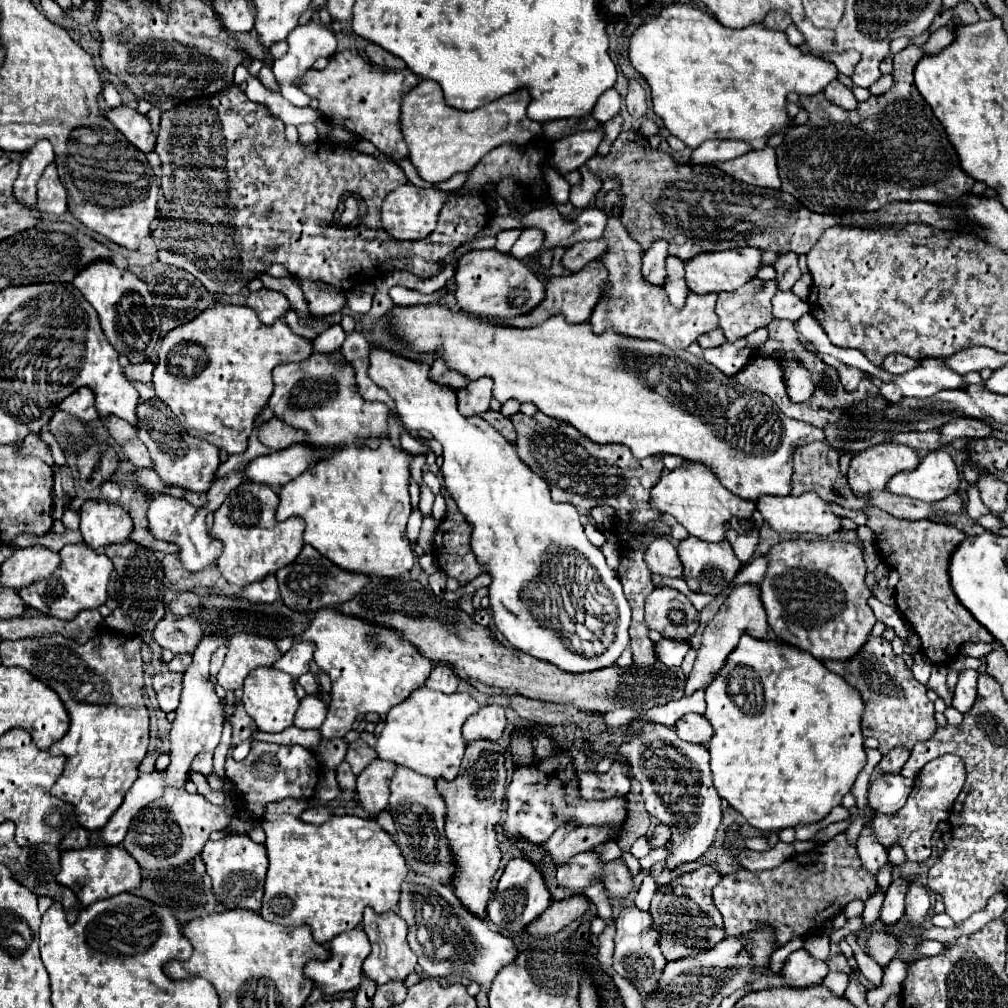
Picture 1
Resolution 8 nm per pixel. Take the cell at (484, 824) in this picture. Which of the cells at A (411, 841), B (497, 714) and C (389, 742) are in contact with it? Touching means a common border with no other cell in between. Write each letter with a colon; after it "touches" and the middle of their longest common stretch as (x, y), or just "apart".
A: touches (446, 834)
B: touches (482, 738)
C: touches (459, 767)

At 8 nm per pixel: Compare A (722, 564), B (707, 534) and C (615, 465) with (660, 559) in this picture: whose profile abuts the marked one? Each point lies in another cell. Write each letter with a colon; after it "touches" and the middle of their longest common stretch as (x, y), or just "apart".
A: touches (680, 561)
B: apart
C: touches (644, 559)

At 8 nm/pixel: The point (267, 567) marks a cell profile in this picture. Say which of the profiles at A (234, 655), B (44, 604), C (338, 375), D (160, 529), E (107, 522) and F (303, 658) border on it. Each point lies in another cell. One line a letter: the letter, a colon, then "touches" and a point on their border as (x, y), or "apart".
A: apart
B: apart
C: touches (289, 518)
D: touches (221, 542)
E: apart
F: apart

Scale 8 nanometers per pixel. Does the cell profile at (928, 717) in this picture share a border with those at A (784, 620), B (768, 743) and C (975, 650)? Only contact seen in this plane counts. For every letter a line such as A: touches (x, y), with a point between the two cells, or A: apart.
A: touches (850, 656)
B: touches (855, 688)
C: apart

